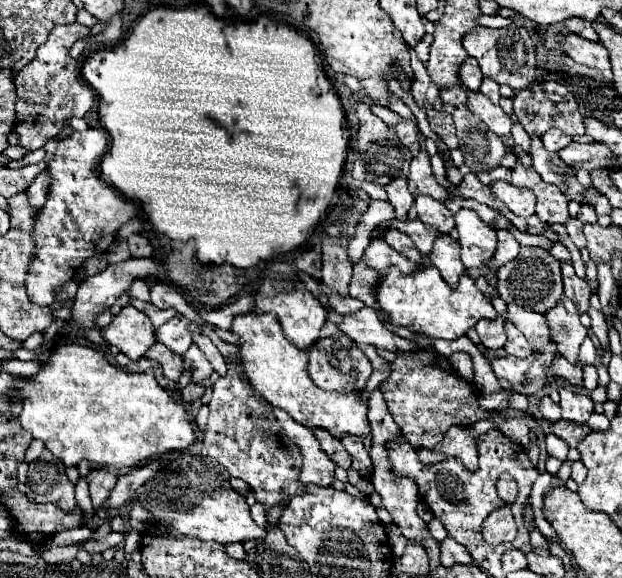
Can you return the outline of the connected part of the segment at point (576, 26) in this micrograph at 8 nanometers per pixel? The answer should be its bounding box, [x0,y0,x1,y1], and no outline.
[565,19,599,41]

